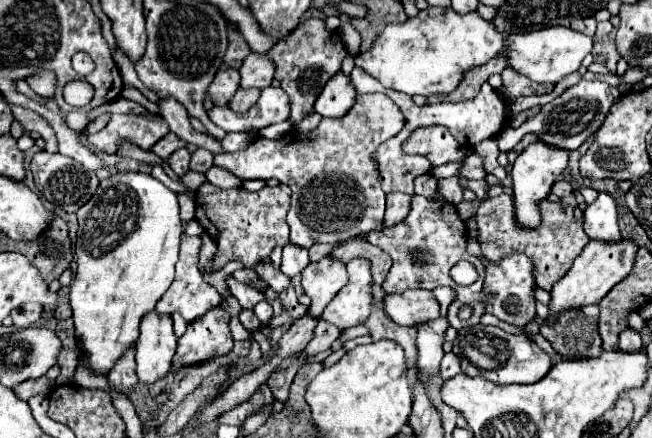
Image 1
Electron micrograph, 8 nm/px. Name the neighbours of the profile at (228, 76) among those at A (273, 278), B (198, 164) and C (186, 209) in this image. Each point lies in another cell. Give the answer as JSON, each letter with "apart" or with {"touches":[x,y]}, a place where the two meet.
{"A":"apart","B":"apart","C":"apart"}

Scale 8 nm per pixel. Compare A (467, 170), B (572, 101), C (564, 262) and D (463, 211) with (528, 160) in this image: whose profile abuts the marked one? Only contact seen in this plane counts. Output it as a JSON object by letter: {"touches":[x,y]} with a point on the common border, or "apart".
{"A":"apart","B":{"touches":[553,147]},"C":{"touches":[526,227]},"D":"apart"}

